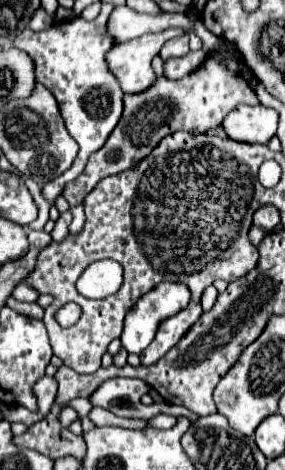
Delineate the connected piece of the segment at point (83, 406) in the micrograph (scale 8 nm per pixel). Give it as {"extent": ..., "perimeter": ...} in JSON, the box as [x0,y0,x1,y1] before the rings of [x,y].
{"extent":[66,397,93,419],"perimeter":[[[82,397],[71,400],[66,406],[72,407],[78,413],[80,419],[87,416],[93,408],[88,398]]]}

